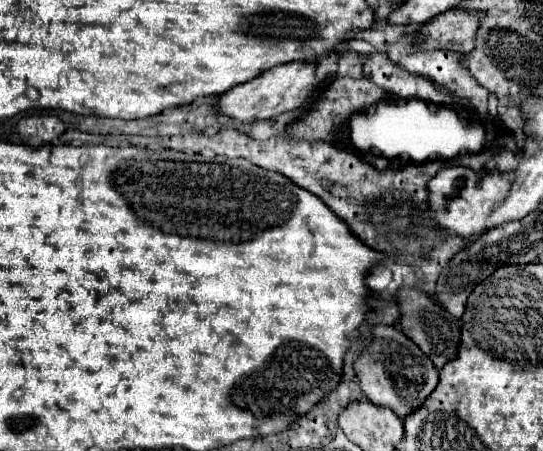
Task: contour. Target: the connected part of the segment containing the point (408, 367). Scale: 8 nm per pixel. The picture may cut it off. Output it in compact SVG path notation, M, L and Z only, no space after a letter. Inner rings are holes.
M377 325L373 329L373 341L355 361L355 371L365 397L379 407L389 407L399 419L417 411L439 385L439 371L431 359L427 359L427 355L401 329L389 325Z

